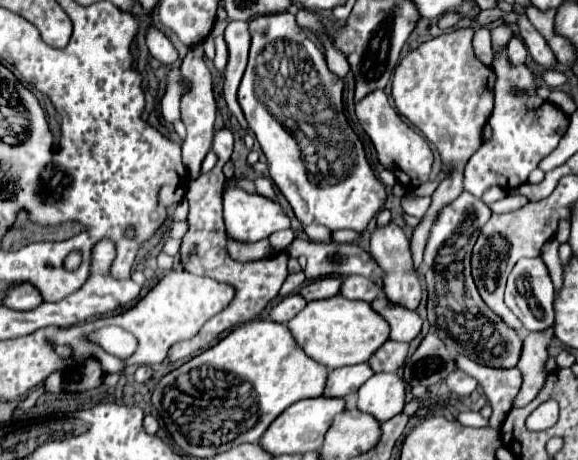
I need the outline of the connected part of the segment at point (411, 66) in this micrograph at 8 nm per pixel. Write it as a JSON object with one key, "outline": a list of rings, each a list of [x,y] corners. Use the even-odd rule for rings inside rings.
{"outline":[[[455,29],[451,33],[439,35],[417,49],[409,51],[397,65],[393,75],[393,101],[397,111],[409,119],[431,143],[435,143],[437,151],[445,165],[453,165],[453,175],[447,177],[437,191],[431,195],[431,207],[411,235],[411,257],[413,267],[421,273],[423,251],[431,233],[431,225],[441,213],[441,209],[453,203],[463,191],[463,165],[481,147],[483,127],[491,117],[493,109],[493,85],[495,73],[491,67],[483,65],[471,45],[473,29]]]}

